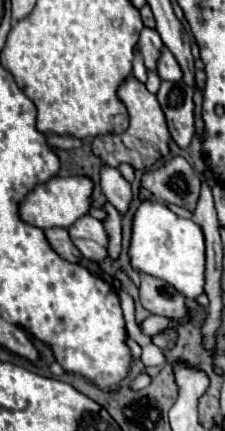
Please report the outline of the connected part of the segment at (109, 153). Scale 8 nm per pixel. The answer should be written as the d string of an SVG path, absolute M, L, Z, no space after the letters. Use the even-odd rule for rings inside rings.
M130 75L122 81L122 85L118 87L118 99L128 109L130 125L120 135L98 135L98 137L94 137L92 139L92 151L110 167L118 167L120 163L130 163L130 165L134 165L134 169L144 169L144 167L148 169L156 159L168 155L170 133L166 127L164 113L156 101L156 95L152 95L144 83L138 83L138 79L134 79L134 75Z

